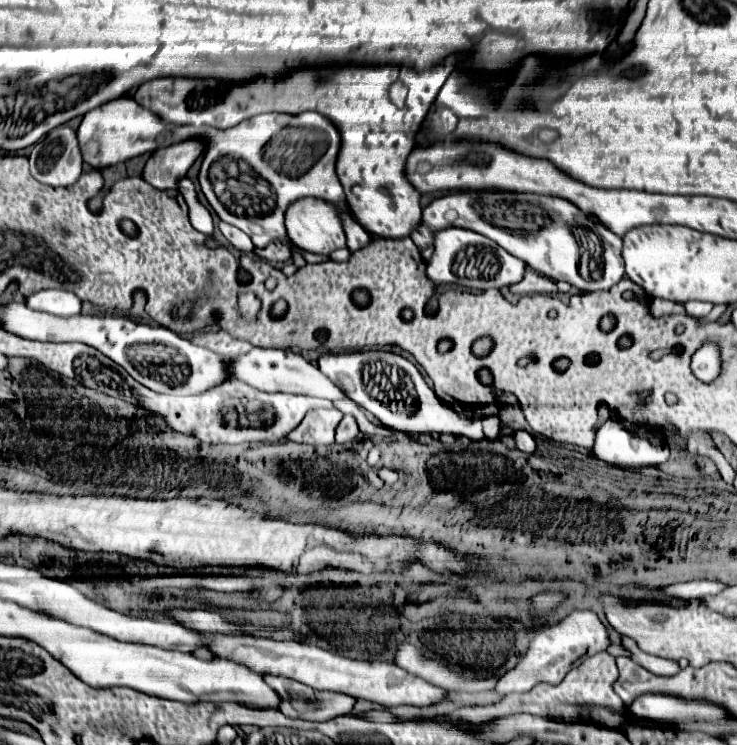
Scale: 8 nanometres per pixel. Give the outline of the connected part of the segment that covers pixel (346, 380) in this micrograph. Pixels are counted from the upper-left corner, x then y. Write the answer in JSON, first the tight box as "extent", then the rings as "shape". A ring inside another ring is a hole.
{"extent":[318,351,484,441],"shape":[[[366,351],[366,353],[340,353],[340,355],[322,355],[318,359],[320,371],[342,389],[346,397],[368,409],[376,415],[384,427],[406,433],[452,433],[462,435],[474,441],[484,439],[480,419],[470,419],[452,409],[450,403],[436,397],[436,393],[426,385],[416,365],[408,359],[388,353],[388,351]]]}

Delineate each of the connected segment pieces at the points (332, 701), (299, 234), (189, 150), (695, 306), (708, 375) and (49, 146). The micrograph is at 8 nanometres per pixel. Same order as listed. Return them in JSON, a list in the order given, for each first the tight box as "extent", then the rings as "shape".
[{"extent":[266,677,356,721],"shape":[[[266,677],[266,683],[280,697],[282,705],[278,705],[278,709],[288,717],[298,717],[298,719],[308,719],[308,721],[328,721],[328,719],[334,719],[338,715],[348,715],[352,711],[354,703],[356,703],[354,697],[348,697],[348,695],[342,695],[342,693],[334,693],[334,695],[294,695],[298,683],[286,681],[284,677]]]},{"extent":[284,197,346,255],"shape":[[[302,197],[288,205],[284,213],[286,223],[286,235],[288,239],[302,251],[318,253],[318,255],[330,255],[334,249],[346,247],[346,233],[342,225],[342,217],[338,215],[340,209],[334,207],[334,203],[316,199],[316,197]]]},{"extent":[144,139,206,189],"shape":[[[186,139],[152,153],[144,167],[144,179],[156,189],[176,189],[206,145],[198,139]]]},{"extent":[684,301,712,317],"shape":[[[686,301],[684,309],[688,315],[692,317],[706,317],[712,311],[712,303],[704,303],[704,301]]]},{"extent":[692,345,720,381],"shape":[[[716,345],[700,347],[692,357],[692,371],[702,381],[712,381],[720,373],[720,353]]]},{"extent":[30,125,82,185],"shape":[[[64,125],[42,137],[32,147],[30,173],[44,185],[74,185],[82,173],[82,155],[76,131]]]}]

